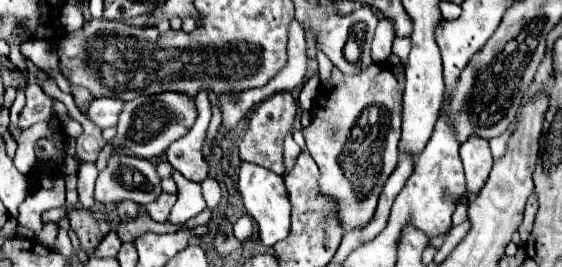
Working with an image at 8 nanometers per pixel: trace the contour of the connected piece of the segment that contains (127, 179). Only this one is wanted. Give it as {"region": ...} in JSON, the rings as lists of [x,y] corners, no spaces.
{"region":[[[111,153],[111,157],[107,159],[107,167],[99,173],[97,185],[95,185],[95,201],[99,205],[115,205],[125,199],[131,199],[135,203],[145,205],[145,203],[155,201],[159,193],[161,193],[161,187],[159,187],[155,165],[147,159],[137,159],[133,155]]]}

